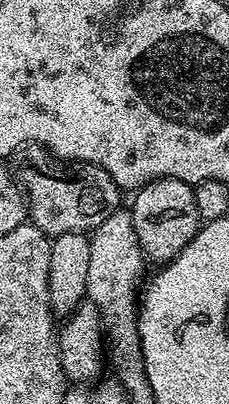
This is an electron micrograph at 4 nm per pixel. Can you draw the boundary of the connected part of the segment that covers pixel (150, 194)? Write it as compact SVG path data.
M159 178L140 187L133 198L136 199L130 205L130 213L134 220L134 236L138 236L140 251L149 263L172 261L200 231L202 220L198 216L198 204L194 204L194 186L191 182Z

